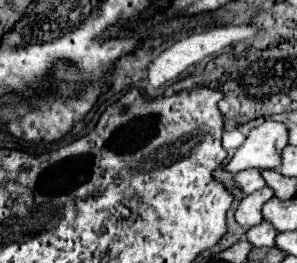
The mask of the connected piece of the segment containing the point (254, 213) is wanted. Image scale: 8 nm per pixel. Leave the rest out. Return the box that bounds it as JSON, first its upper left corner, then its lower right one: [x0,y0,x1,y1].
[235,187,273,229]

